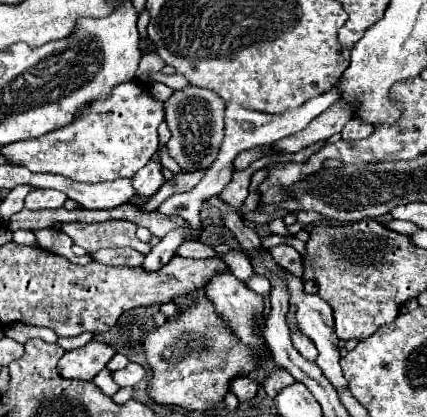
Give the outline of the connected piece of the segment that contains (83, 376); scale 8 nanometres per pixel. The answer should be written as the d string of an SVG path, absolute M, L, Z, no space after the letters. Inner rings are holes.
M88 342L82 348L66 352L60 362L58 370L62 378L68 380L94 380L94 376L108 364L108 360L114 356L114 348L104 342Z

